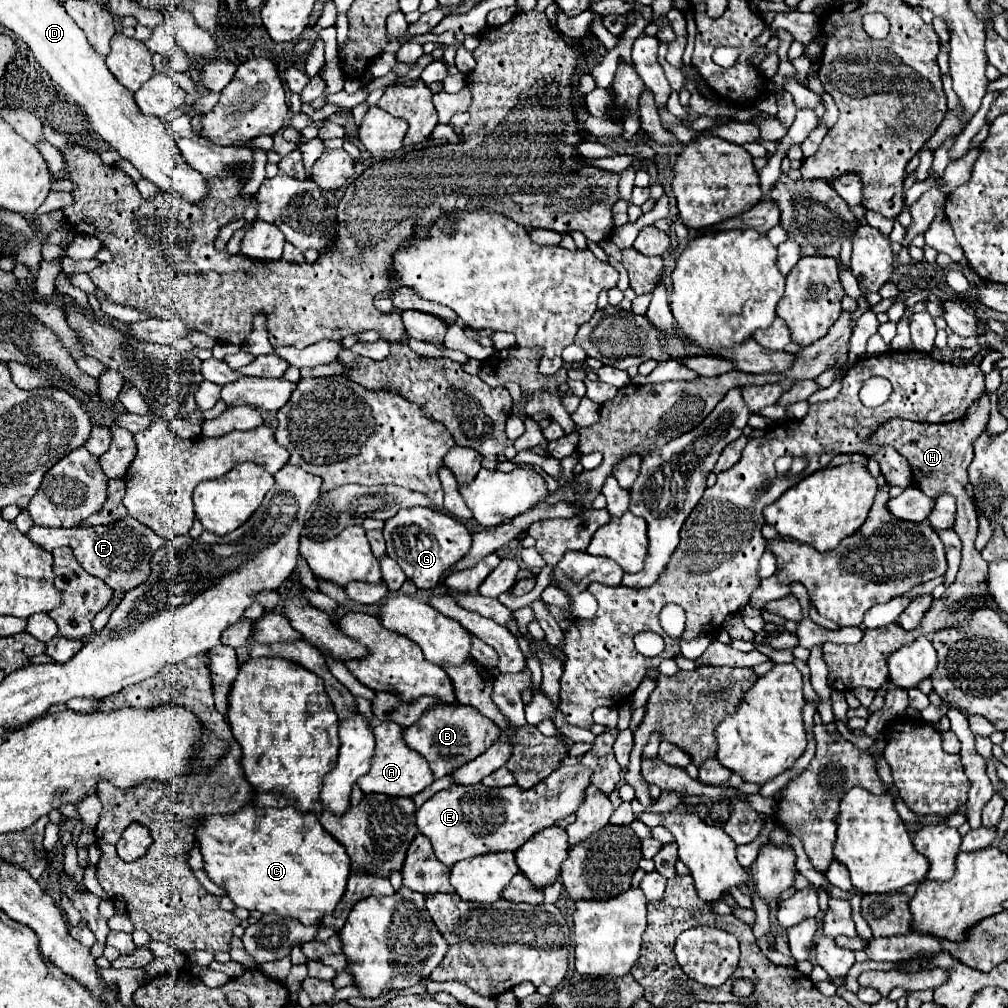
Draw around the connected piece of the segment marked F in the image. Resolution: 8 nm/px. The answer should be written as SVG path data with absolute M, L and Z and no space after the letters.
M131 516L109 526L79 526L69 530L53 530L35 524L27 532L27 538L47 552L53 552L55 548L61 546L69 546L75 552L77 562L85 568L85 572L105 580L113 590L125 590L125 592L147 580L149 560L153 552L165 544L161 536L157 536L151 528L147 528L145 524L137 522Z

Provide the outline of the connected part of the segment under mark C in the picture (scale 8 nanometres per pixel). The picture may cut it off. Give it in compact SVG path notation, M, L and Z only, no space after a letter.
M245 806L229 816L207 816L197 828L197 842L205 856L207 876L225 888L237 906L245 910L259 910L261 914L295 918L305 926L321 926L323 918L333 914L351 872L349 854L345 854L341 842L333 840L333 836L321 828L317 814L299 814L295 808Z

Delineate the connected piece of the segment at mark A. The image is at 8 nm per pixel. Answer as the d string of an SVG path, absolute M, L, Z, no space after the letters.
M381 722L375 726L377 746L375 746L375 756L371 760L371 770L357 780L357 786L365 794L377 792L377 794L387 794L387 796L409 796L411 798L435 780L427 760L405 744L401 732L403 732L403 728L395 722Z

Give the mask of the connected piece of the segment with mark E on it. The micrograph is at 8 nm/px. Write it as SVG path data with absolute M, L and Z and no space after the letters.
M581 764L559 766L551 776L529 790L517 786L485 788L483 784L455 784L433 794L417 810L417 828L431 840L435 856L445 866L453 866L459 860L479 854L503 850L515 852L535 832L553 826L557 820L567 818L575 808L579 808L585 788L589 786L589 774L589 768Z

